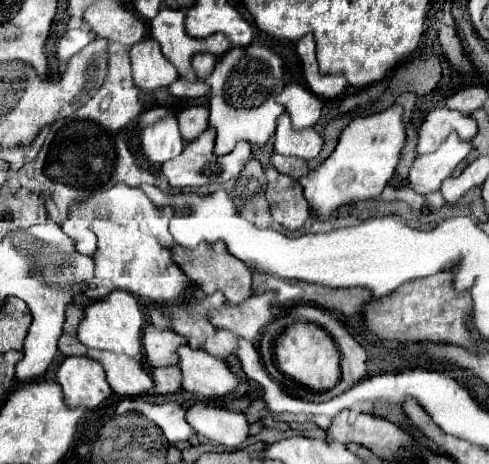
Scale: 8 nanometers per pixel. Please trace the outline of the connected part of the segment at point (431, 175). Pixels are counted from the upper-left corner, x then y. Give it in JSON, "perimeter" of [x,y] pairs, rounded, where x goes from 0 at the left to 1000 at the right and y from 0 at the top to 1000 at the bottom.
{"perimeter":[[[918,287],[910,308],[877,334],[853,334],[840,369],[836,399],[849,416],[873,420],[902,407],[902,394],[926,377],[930,360],[959,338],[967,317],[939,300],[935,287]]]}

